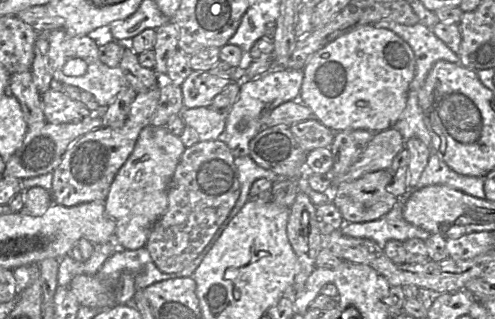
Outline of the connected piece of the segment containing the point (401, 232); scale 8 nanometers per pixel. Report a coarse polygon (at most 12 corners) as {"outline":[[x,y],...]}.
{"outline":[[410,192],[383,217],[345,222],[347,236],[372,239],[381,247],[392,239],[425,241],[432,234],[403,217]]}

